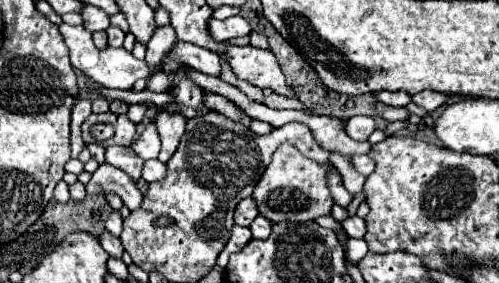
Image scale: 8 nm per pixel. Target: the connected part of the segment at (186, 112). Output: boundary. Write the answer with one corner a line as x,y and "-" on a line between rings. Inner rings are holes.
181,80
171,92
175,94
175,102
165,106
165,108
161,108
161,110
181,112
181,116
185,116
185,118
203,116
205,112
209,112
209,108
205,108
201,104
203,88
197,88
197,84
189,84
189,80

